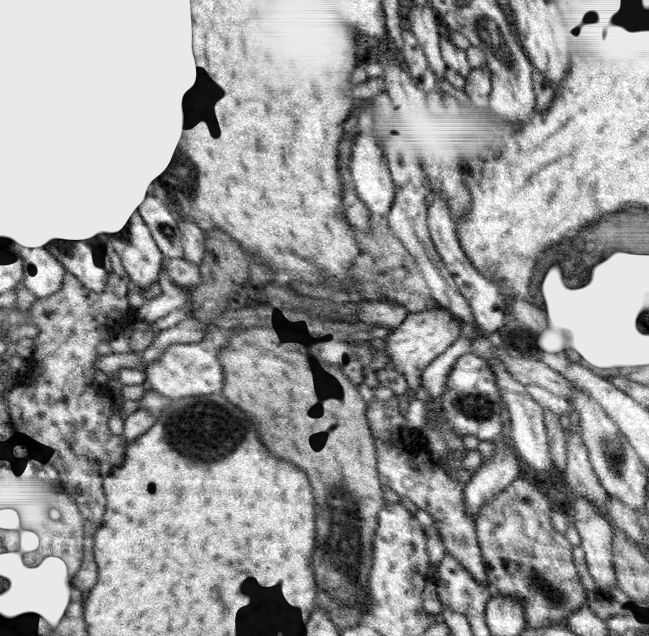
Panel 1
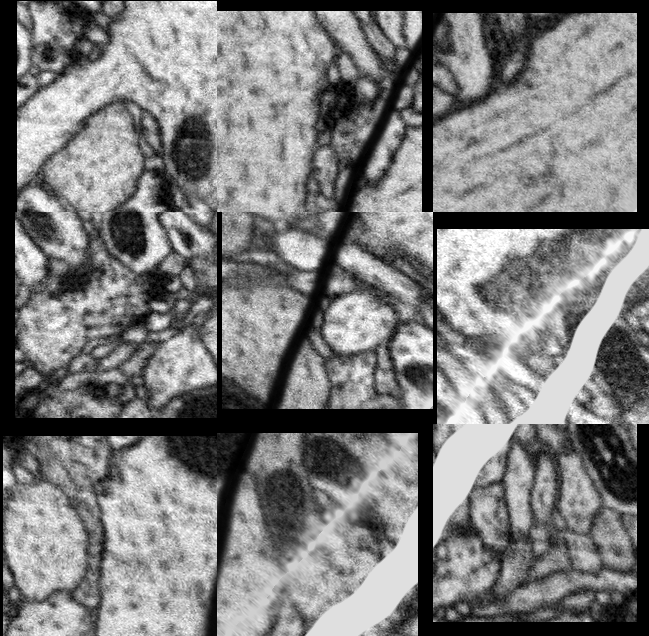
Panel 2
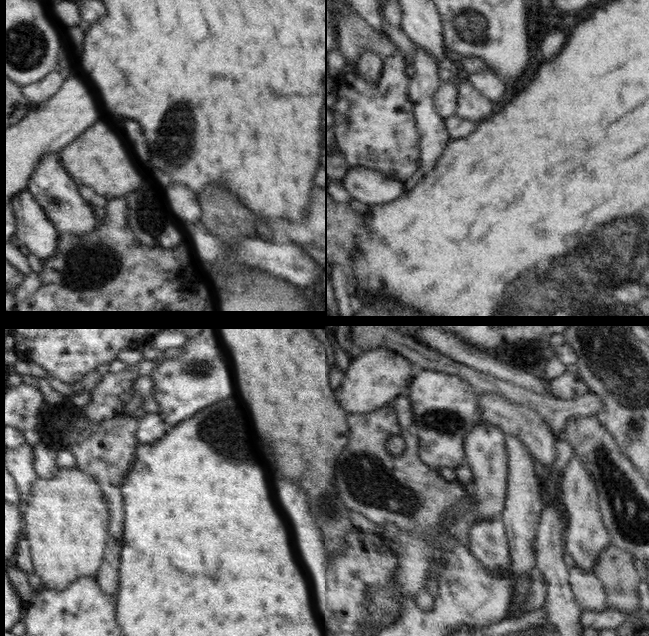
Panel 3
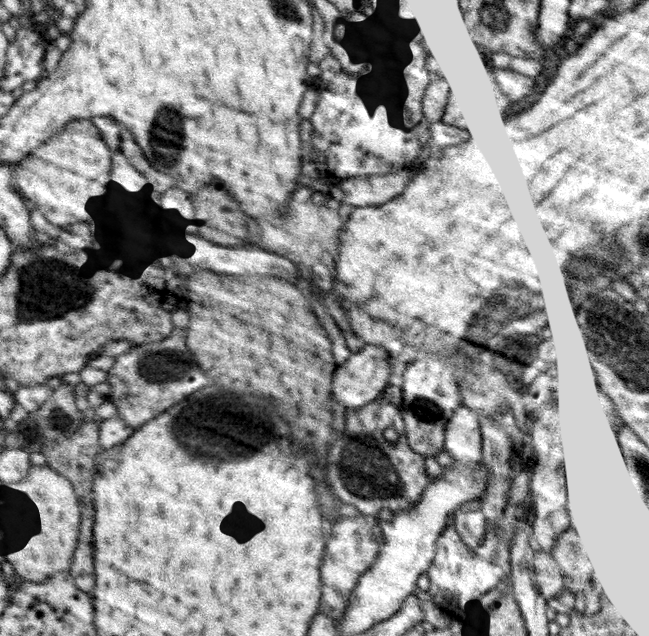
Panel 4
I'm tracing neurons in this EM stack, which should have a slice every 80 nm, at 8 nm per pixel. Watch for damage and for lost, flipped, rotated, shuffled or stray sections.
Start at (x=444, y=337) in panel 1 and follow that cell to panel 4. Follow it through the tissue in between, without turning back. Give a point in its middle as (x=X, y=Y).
(x=362, y=377)

